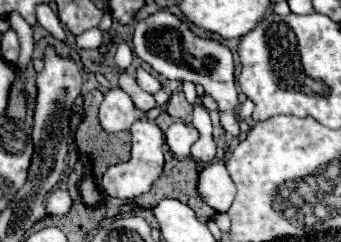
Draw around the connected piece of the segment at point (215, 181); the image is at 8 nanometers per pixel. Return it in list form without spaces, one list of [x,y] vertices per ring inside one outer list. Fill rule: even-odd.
[[[212,161],[204,165],[204,169],[198,173],[196,189],[202,201],[218,213],[228,211],[236,197],[236,185],[222,161]]]

